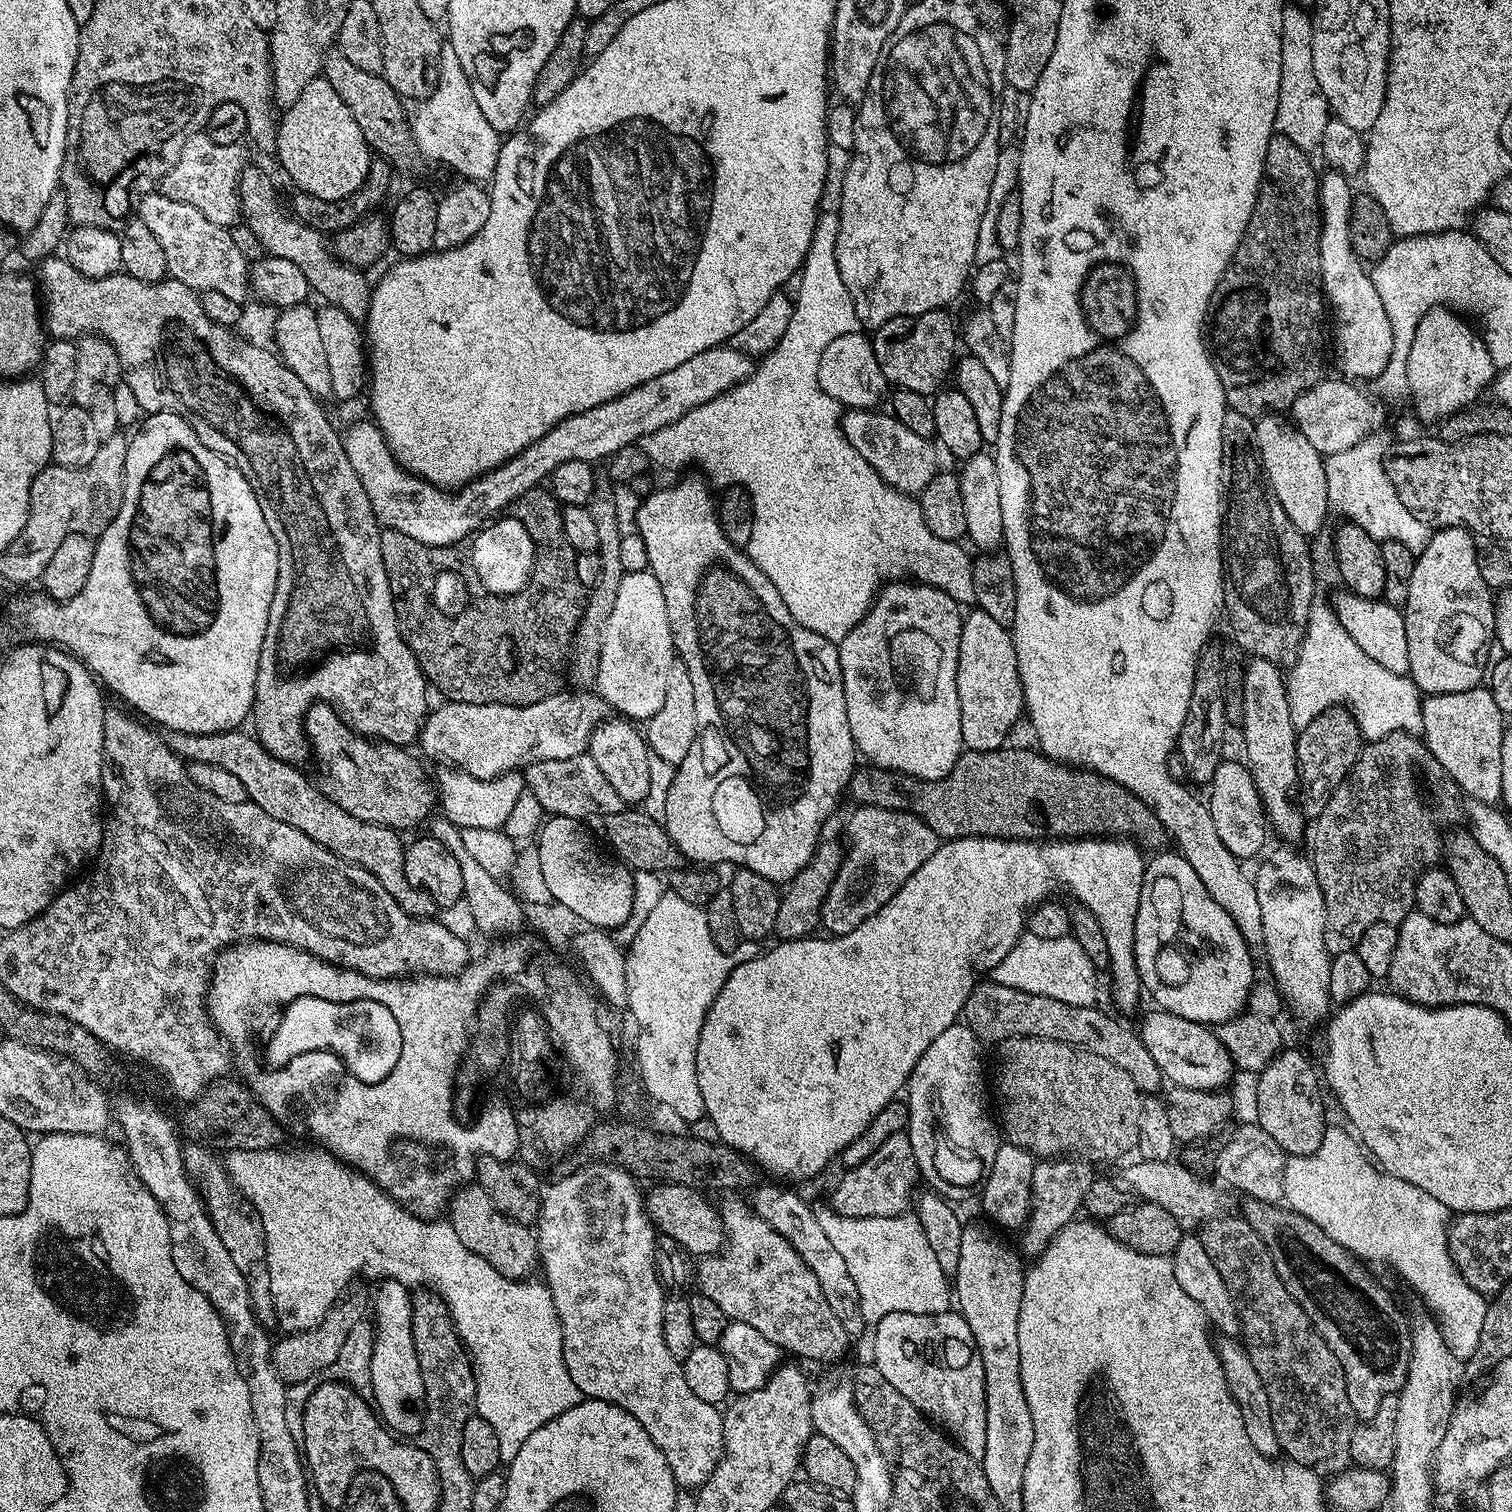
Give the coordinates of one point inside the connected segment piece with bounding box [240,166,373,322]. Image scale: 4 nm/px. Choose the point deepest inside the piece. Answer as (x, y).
(282, 235)

